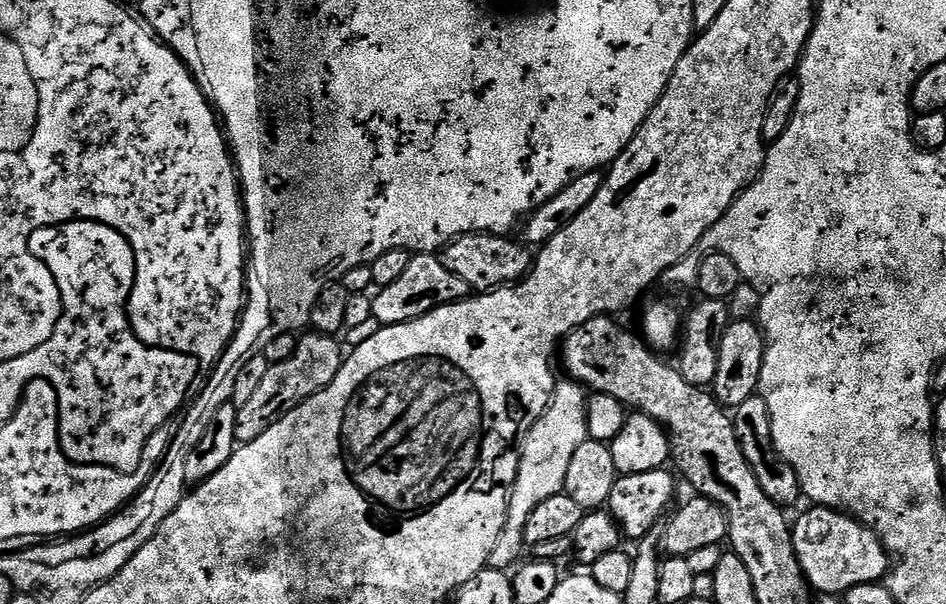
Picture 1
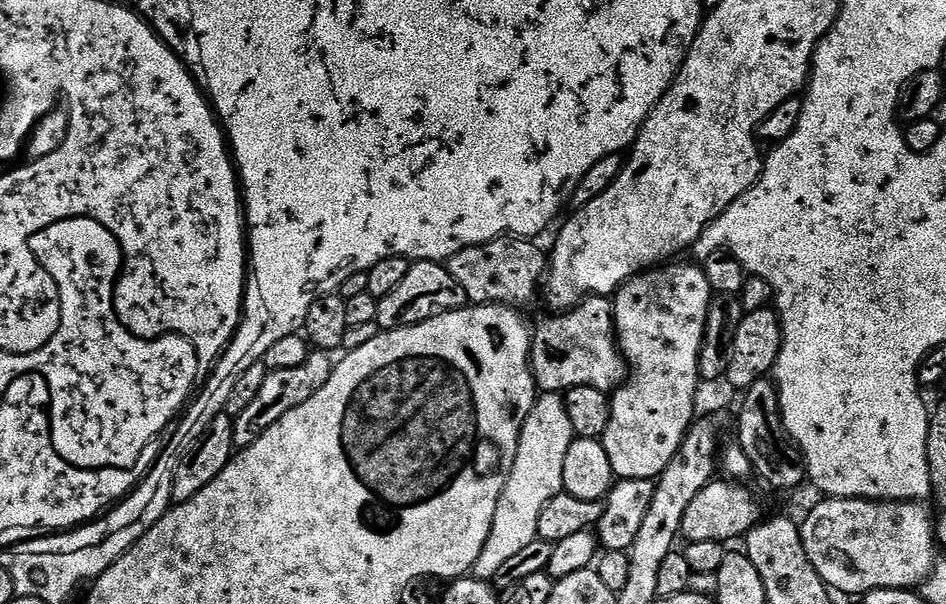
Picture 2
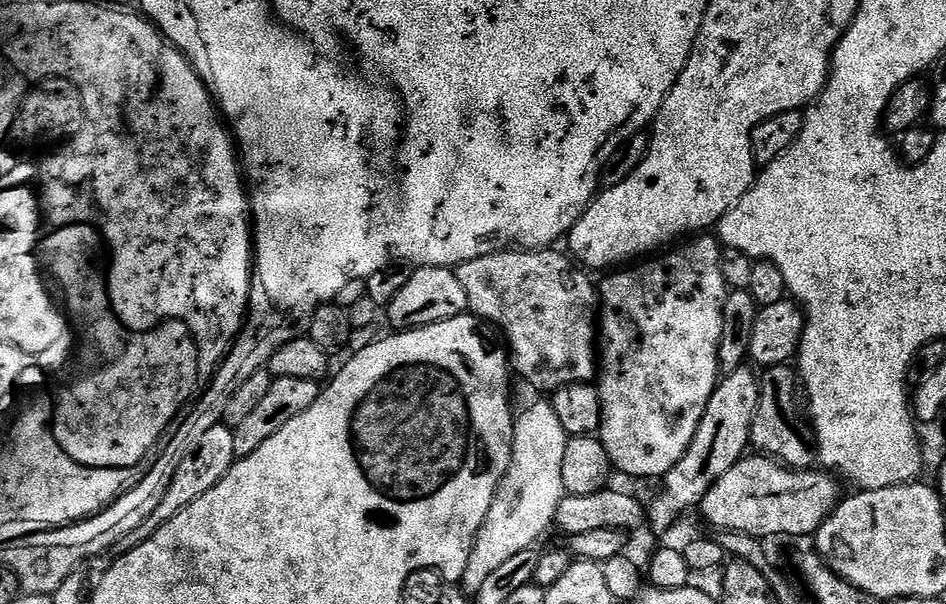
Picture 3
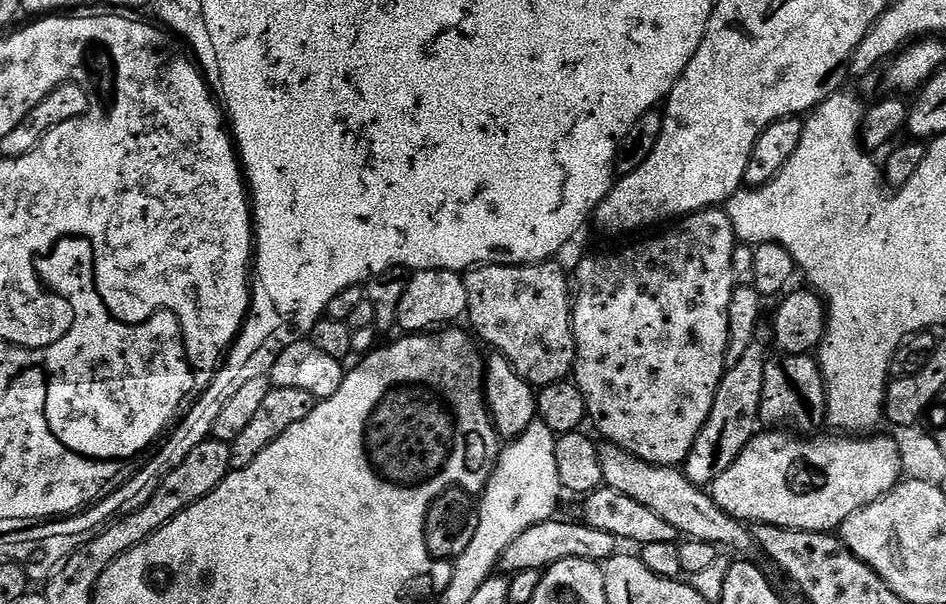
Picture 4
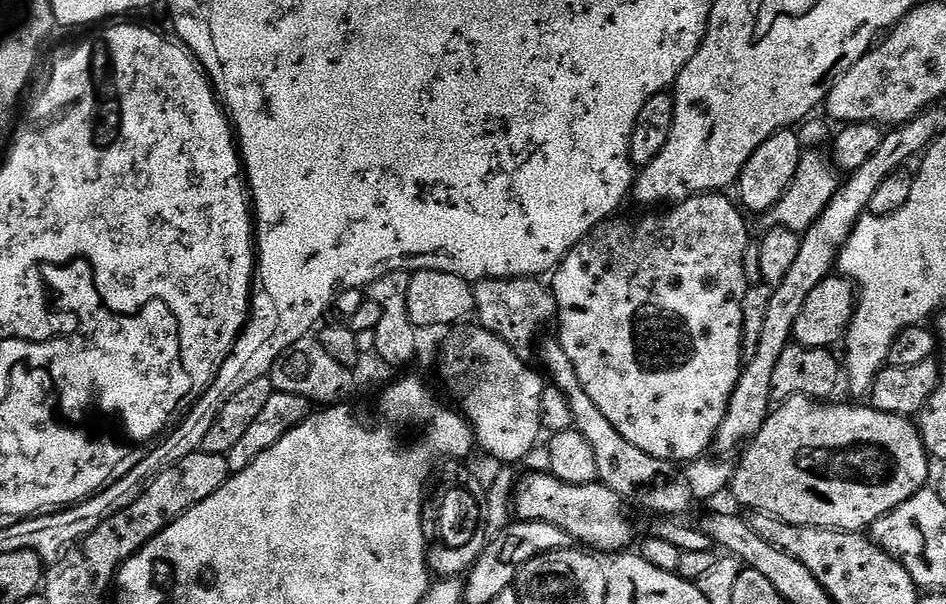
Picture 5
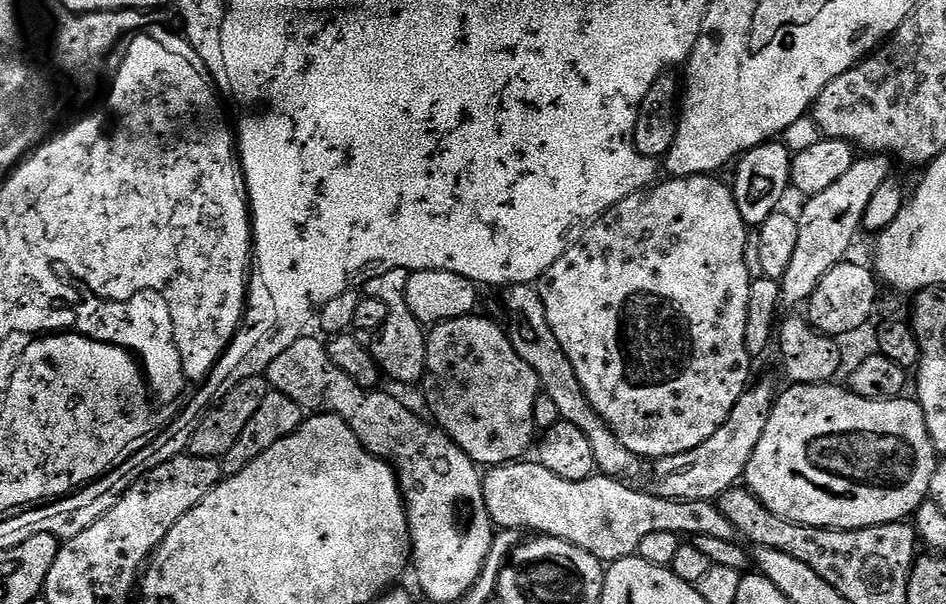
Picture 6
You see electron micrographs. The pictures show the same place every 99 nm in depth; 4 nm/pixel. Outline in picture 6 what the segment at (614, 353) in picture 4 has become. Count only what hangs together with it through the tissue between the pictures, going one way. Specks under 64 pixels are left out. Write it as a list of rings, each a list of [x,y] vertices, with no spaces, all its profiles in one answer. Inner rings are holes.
[[[712,174],[677,176],[665,179],[665,184],[660,182],[645,191],[630,194],[589,224],[582,238],[575,240],[566,254],[562,254],[562,258],[558,258],[558,262],[554,262],[554,266],[550,266],[538,281],[542,306],[546,306],[546,322],[550,322],[554,338],[558,338],[558,346],[566,350],[566,358],[570,358],[570,366],[574,366],[574,374],[578,374],[578,382],[582,382],[586,398],[608,423],[610,430],[614,430],[618,442],[622,442],[626,450],[652,462],[702,446],[702,442],[706,442],[706,438],[726,422],[738,398],[753,379],[754,357],[746,350],[746,306],[750,306],[752,285],[750,270],[746,270],[746,242],[750,228],[744,223],[742,214],[738,214],[738,202],[734,202],[731,187],[716,179],[720,178]]]

